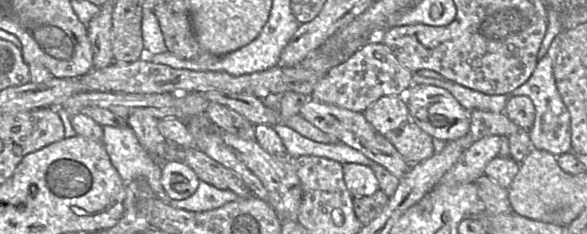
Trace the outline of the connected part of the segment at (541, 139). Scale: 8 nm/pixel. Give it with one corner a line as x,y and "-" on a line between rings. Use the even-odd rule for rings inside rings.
561,32
553,39
547,53
538,61
537,66
531,77
518,89
509,95
525,95
531,98
535,106
535,120
529,129
530,139
534,150
547,151
555,156
570,152
571,133
570,133
570,114
562,101
557,90
553,73
553,67
561,45

